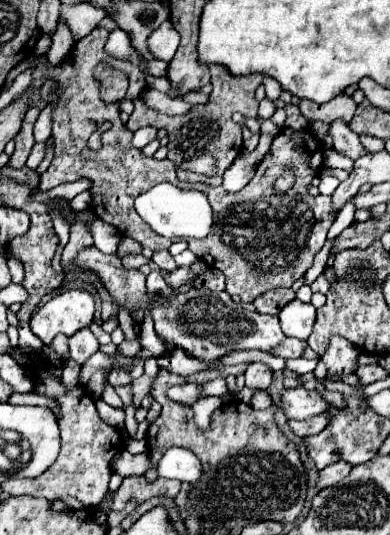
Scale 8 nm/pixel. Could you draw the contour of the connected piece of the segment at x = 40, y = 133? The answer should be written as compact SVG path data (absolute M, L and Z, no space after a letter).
M49 104L40 112L33 130L36 142L45 142L51 136L52 110L53 106Z

